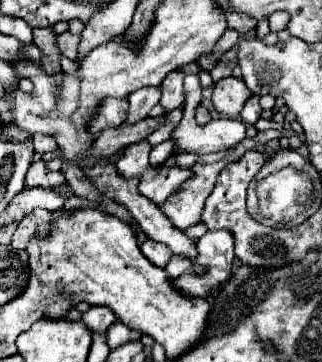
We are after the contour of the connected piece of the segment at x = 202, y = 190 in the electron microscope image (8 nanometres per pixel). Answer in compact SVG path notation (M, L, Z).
M270 129L270 131L258 133L258 135L252 137L252 139L244 139L242 143L238 143L238 145L232 147L232 149L226 149L226 151L220 151L220 153L212 153L212 155L202 155L202 157L196 161L196 165L192 167L194 177L188 179L174 195L170 195L170 199L168 199L160 209L170 217L170 221L172 221L178 229L188 229L188 227L200 223L200 217L202 217L202 211L204 211L204 203L206 203L208 195L212 193L212 187L214 187L214 183L216 183L220 171L222 171L226 165L238 161L238 157L242 157L246 151L252 151L254 147L268 143L270 139L280 139L280 137L282 137L282 131Z

